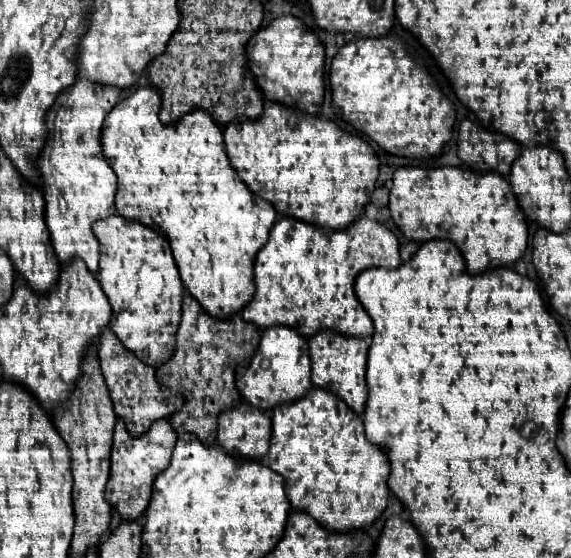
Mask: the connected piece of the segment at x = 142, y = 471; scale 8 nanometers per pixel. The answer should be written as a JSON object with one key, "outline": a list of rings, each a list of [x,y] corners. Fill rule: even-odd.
{"outline":[[[122,419],[116,421],[106,501],[118,509],[122,519],[138,519],[146,511],[146,507],[150,503],[150,495],[152,495],[152,483],[154,483],[156,475],[168,467],[176,439],[178,439],[178,435],[172,429],[172,425],[168,423],[168,419],[158,419],[148,429],[148,433],[142,437],[132,437],[126,431],[124,421]]]}

